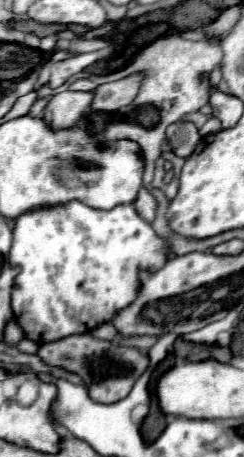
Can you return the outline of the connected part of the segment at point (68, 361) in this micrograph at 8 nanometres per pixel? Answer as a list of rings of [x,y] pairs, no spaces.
[[[90,333],[84,335],[70,335],[64,339],[58,339],[58,343],[44,343],[38,349],[38,357],[56,357],[60,367],[66,371],[78,373],[88,387],[88,393],[94,401],[100,403],[114,403],[124,399],[130,393],[130,387],[136,383],[136,379],[146,371],[148,367],[148,355],[144,355],[138,349],[114,345],[110,341],[100,341],[92,337]]]

